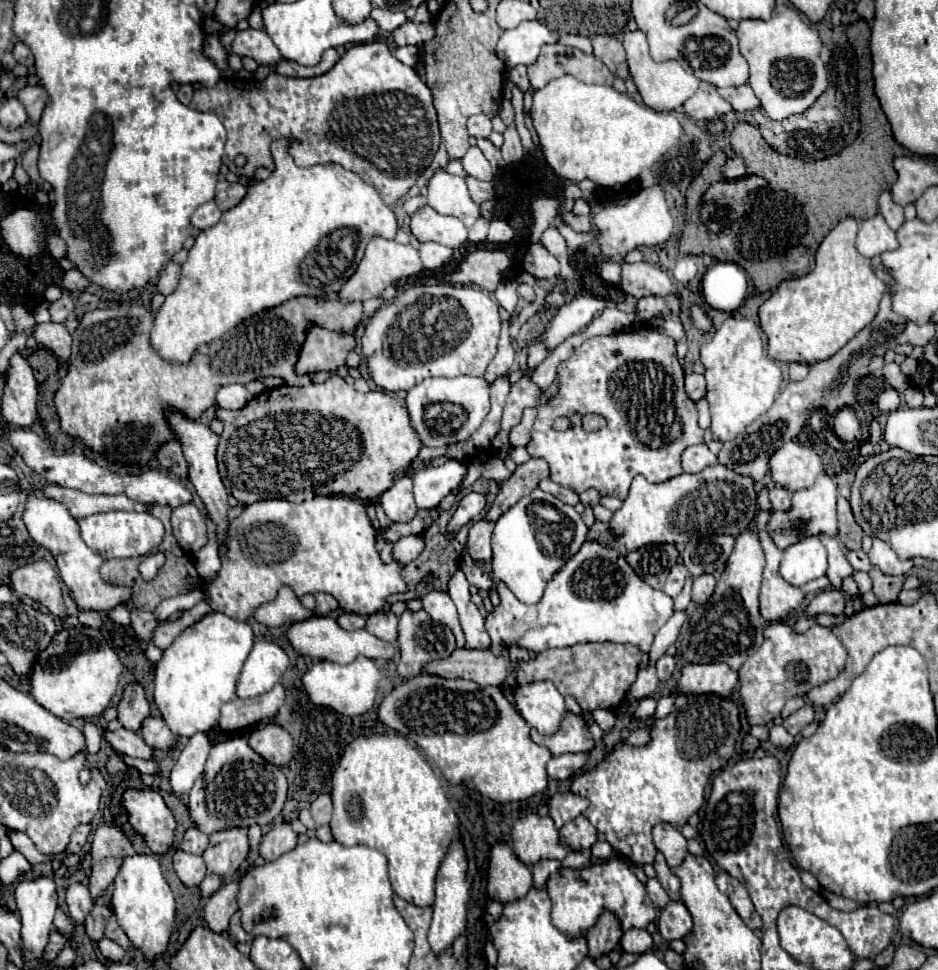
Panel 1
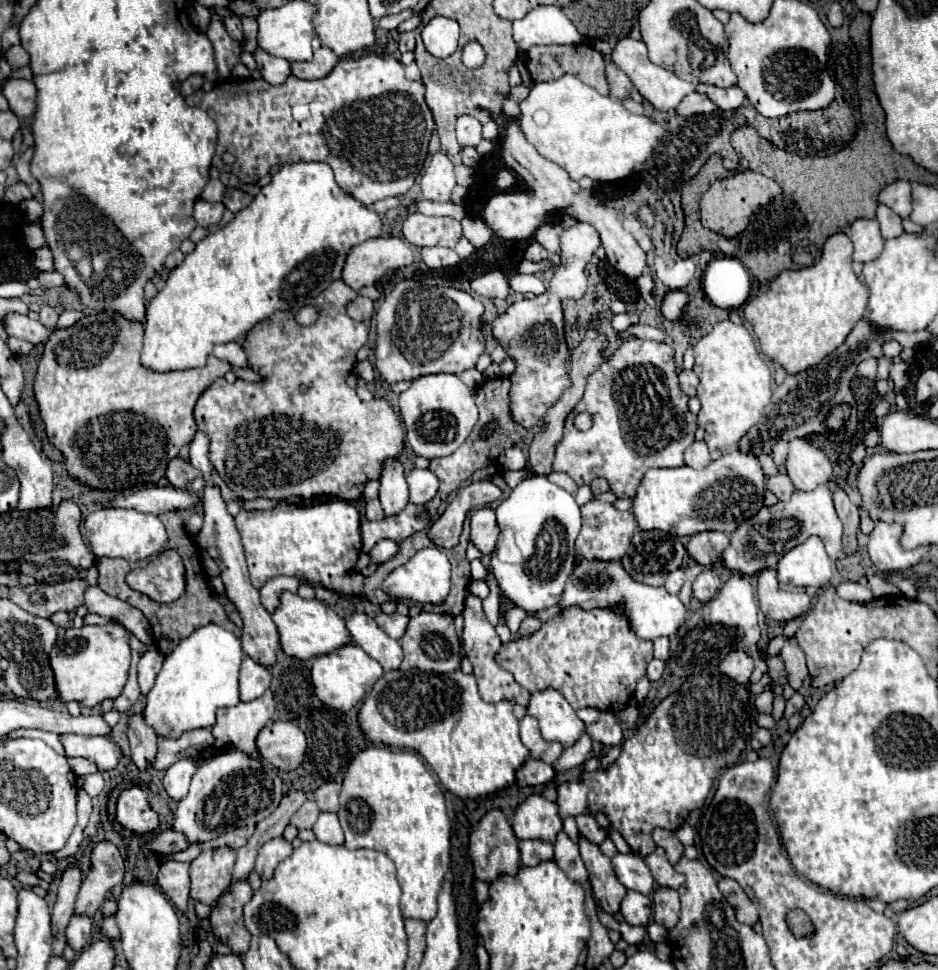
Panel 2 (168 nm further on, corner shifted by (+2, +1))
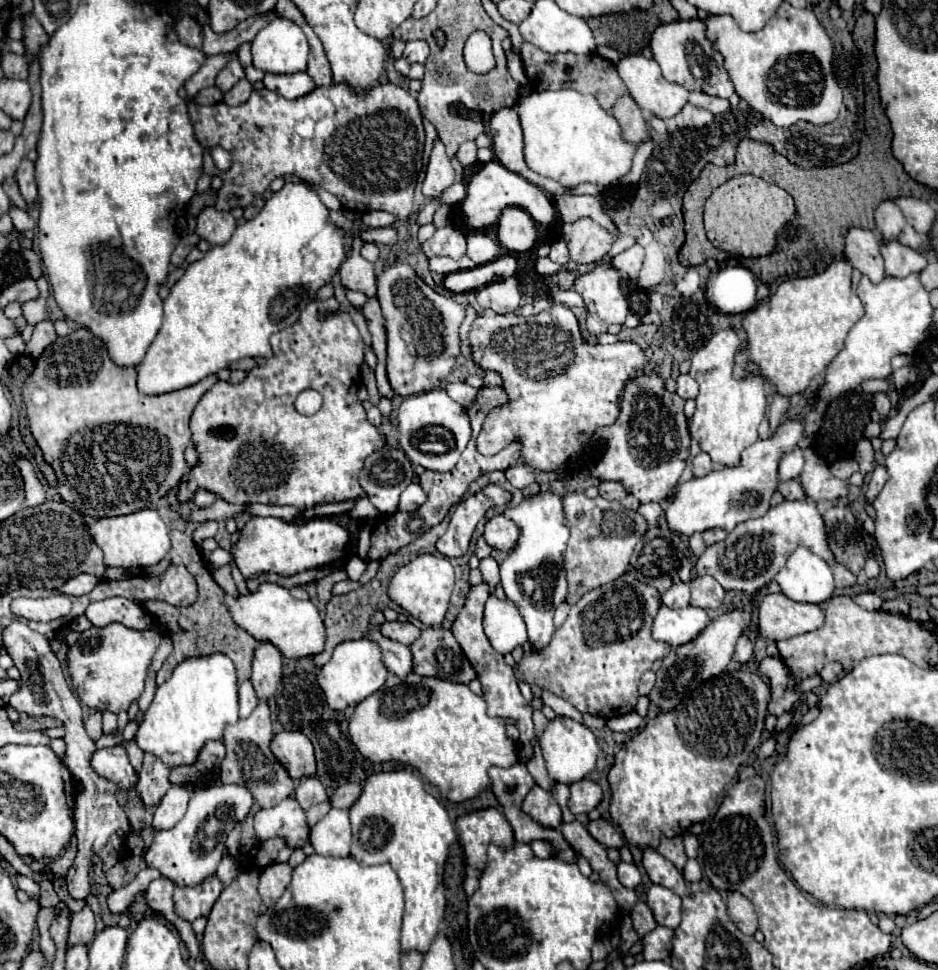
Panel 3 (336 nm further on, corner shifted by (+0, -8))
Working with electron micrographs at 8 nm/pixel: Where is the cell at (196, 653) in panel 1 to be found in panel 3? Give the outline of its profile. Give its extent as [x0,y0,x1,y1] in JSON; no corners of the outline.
[121,653,239,767]

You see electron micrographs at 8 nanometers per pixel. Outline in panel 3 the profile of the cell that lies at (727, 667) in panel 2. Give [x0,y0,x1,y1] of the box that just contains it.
[735,635,753,665]

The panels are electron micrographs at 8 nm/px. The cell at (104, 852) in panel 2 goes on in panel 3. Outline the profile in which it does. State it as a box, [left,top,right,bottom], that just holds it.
[67,905,95,945]

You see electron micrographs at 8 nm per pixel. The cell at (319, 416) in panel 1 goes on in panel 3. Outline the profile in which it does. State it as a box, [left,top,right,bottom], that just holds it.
[179,297,385,509]

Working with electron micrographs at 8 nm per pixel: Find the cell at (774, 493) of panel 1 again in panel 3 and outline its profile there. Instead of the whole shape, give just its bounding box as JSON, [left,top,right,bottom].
[779,479,805,501]

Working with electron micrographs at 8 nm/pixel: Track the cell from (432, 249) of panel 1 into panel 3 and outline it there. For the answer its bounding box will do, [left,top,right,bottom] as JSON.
[429,257,459,275]

